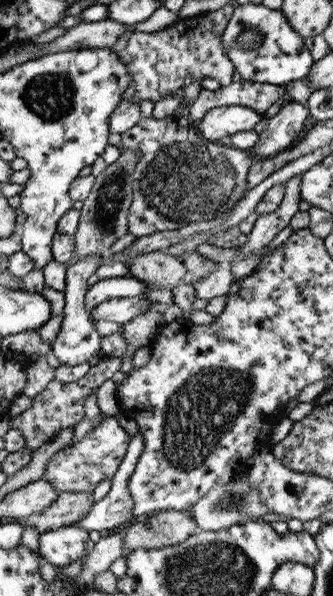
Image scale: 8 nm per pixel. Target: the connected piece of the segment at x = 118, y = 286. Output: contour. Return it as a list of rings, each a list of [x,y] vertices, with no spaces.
[[[112,277],[102,279],[89,286],[84,295],[84,307],[87,313],[98,303],[115,298],[130,298],[147,292],[146,283],[135,278]]]

